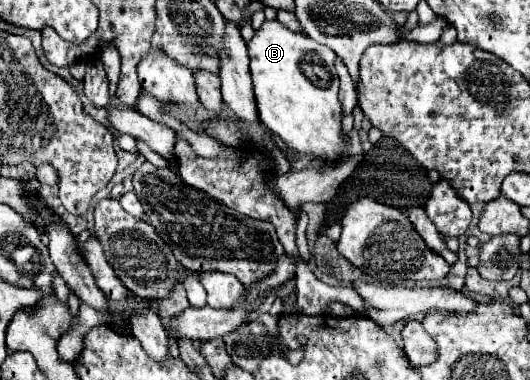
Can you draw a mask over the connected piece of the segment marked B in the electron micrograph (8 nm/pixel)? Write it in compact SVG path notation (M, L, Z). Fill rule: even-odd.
M278 20L264 22L262 28L254 34L252 42L248 44L250 54L250 70L254 80L254 96L258 104L258 116L262 124L282 138L282 142L294 150L298 156L314 156L326 166L338 164L346 150L350 148L348 134L342 132L342 104L338 100L338 76L334 70L334 58L336 54L322 44L316 44L304 34L296 34L288 30Z

